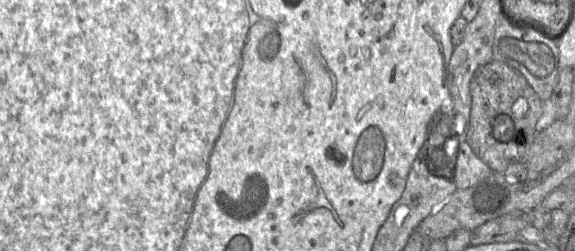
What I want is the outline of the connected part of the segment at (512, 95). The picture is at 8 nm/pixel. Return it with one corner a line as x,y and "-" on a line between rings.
495,61
479,67
470,81
472,98
470,120
465,142
493,173
503,173
512,162
525,162
528,151
537,133
536,124
543,111
543,102
524,76
505,63

